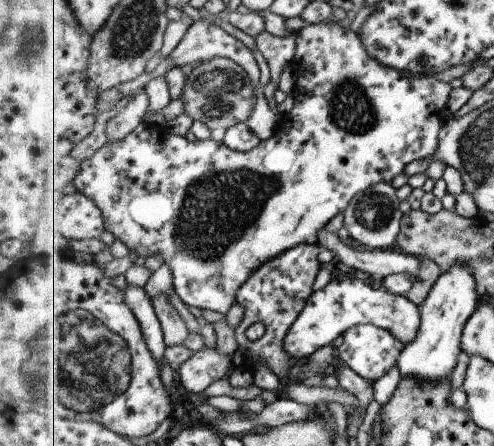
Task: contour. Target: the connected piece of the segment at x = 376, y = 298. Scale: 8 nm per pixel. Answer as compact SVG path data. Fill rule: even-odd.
M335 273L335 277L325 288L314 292L307 301L305 310L287 333L287 352L297 360L308 360L315 350L331 345L337 336L342 336L350 328L359 325L374 325L389 330L397 340L409 346L419 336L422 314L420 307L414 301L403 295L383 290L382 287L376 287L366 277L360 277L358 274L351 276L351 274Z

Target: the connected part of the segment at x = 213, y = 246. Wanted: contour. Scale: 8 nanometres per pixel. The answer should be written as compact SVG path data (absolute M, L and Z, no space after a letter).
M312 24L307 25L297 33L297 52L295 58L291 58L290 65L295 71L295 90L292 92L294 107L289 114L285 114L277 134L268 141L249 152L237 152L231 150L224 142L215 140L196 140L189 142L184 136L177 136L157 124L153 126L141 123L125 140L121 142L108 141L94 155L73 165L69 190L86 194L92 198L103 213L106 230L111 232L117 240L135 252L141 258L147 258L158 254L163 263L169 264L173 272L173 292L179 295L185 304L189 306L227 314L234 304L238 303L239 290L247 280L262 267L270 263L277 256L283 256L283 252L289 252L291 248L297 248L301 244L318 244L319 232L323 230L331 218L337 214L344 214L347 207L356 195L369 190L376 184L393 182L397 174L401 174L409 167L411 162L431 158L439 146L441 128L453 114L447 108L449 94L453 91L449 82L441 82L433 76L421 75L420 78L407 78L399 70L387 68L379 60L373 60L370 52L367 52L366 44L358 32L353 32L341 24Z

